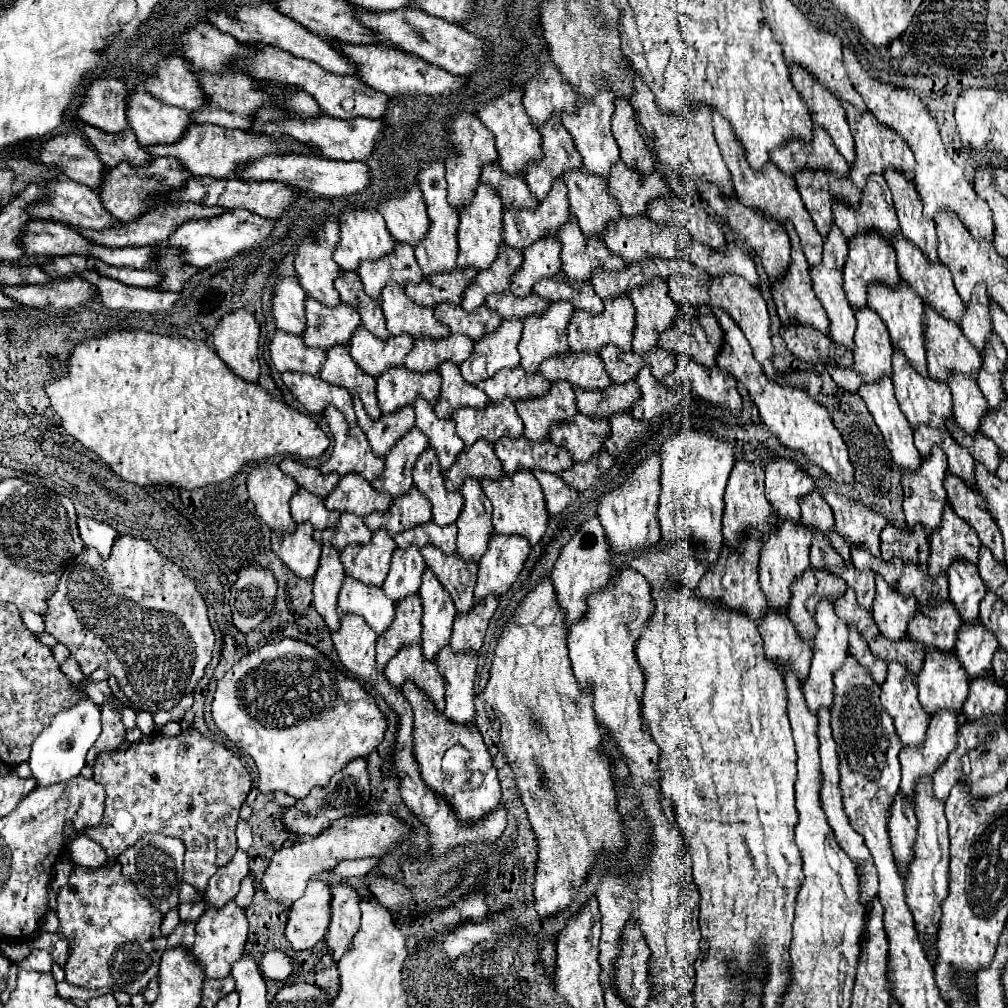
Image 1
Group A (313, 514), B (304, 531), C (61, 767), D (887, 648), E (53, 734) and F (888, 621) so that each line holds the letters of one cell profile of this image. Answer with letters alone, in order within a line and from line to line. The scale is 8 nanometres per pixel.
A
B
C E
D
F

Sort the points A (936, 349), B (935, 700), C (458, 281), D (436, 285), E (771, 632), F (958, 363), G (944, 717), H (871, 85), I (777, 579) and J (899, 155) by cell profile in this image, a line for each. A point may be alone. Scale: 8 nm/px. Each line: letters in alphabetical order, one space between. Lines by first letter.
A F
B
C D
E
G
H
I
J

